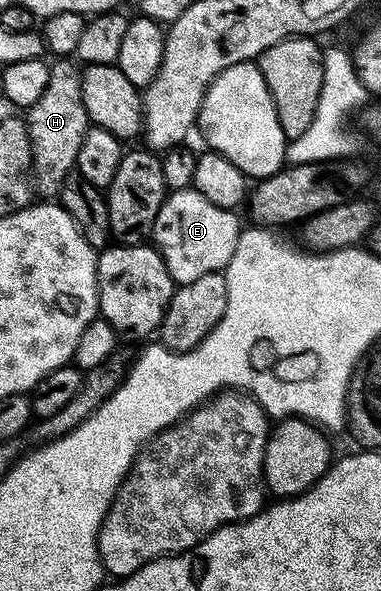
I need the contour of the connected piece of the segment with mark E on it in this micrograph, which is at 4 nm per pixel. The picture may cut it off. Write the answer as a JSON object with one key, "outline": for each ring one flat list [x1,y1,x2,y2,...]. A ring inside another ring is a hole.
{"outline":[[194,187,176,193,168,192,161,203,161,211,157,211,151,237,176,286,193,283,193,279,201,279,201,275,226,270,233,259,233,251,237,251,241,232,241,224,235,216,232,210,213,207,213,203,209,203,209,199,205,199,205,195,198,193]]}

